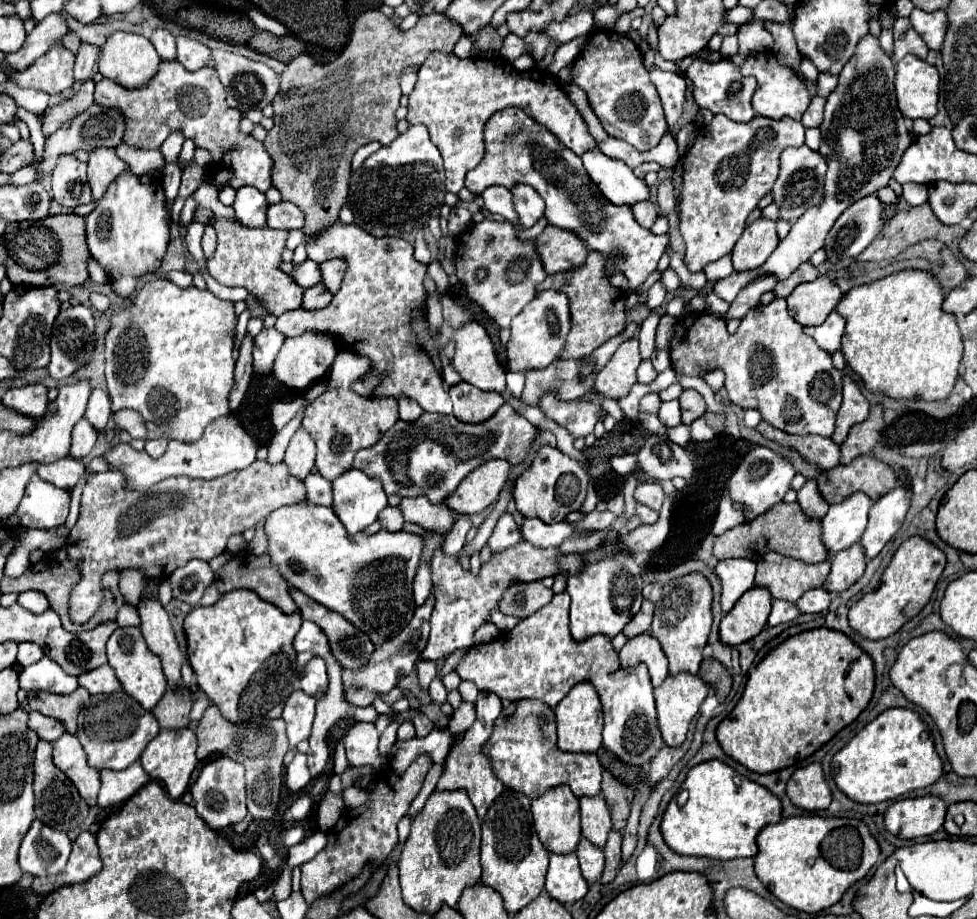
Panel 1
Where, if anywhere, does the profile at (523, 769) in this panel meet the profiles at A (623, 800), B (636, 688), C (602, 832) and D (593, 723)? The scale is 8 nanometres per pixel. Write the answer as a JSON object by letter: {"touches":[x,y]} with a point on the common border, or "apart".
{"A":{"touches":[600,782]},"B":{"touches":[537,700]},"C":{"touches":[589,796]},"D":{"touches":[557,743]}}

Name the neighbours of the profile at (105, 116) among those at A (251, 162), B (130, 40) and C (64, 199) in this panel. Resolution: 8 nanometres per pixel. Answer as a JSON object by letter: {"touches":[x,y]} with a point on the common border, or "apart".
{"A":{"touches":[119,112]},"B":"apart","C":{"touches":[58,160]}}

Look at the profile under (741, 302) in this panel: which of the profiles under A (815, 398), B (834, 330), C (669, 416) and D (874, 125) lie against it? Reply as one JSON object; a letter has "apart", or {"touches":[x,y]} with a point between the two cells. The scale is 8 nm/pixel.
{"A":{"touches":[749,310]},"B":"apart","C":"apart","D":{"touches":[752,282]}}

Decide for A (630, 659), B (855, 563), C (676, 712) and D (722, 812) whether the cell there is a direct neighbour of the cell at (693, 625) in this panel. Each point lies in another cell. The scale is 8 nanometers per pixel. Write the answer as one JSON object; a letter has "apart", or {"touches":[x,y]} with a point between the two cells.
{"A":{"touches":[661,650]},"B":"apart","C":{"touches":[682,672]},"D":"apart"}

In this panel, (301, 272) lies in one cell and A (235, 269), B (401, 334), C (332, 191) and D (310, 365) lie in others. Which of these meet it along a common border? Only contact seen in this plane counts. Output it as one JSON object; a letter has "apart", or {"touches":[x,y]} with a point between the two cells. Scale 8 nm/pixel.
{"A":{"touches":[295,282]},"B":{"touches":[313,260]},"C":"apart","D":"apart"}

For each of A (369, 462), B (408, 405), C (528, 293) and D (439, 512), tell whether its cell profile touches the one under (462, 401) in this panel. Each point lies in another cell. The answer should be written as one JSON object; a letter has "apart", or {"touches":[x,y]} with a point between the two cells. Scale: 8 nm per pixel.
{"A":{"touches":[477,422]},"B":"apart","C":"apart","D":"apart"}

